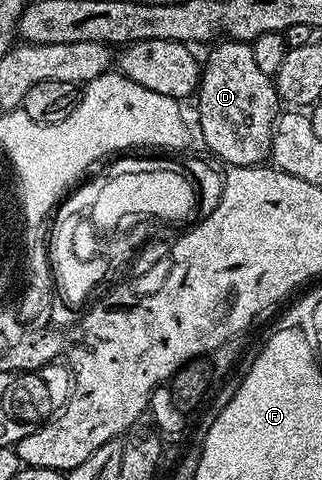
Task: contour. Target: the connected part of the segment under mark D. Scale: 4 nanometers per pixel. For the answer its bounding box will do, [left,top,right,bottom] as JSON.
[196,60,280,167]

